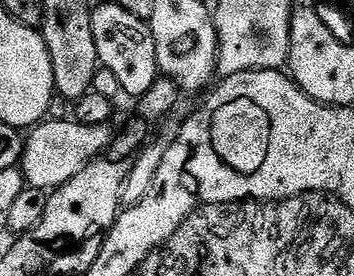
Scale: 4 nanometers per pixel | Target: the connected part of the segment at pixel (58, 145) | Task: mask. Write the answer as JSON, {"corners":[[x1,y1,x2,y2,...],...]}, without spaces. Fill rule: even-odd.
{"corners":[[45,120,32,127,24,139,24,150,19,163,30,187,52,192,58,186,67,184,71,176,79,176,85,165,102,157,110,149,110,127,85,126,76,120]]}

